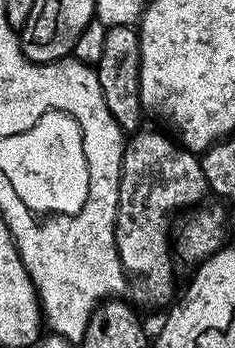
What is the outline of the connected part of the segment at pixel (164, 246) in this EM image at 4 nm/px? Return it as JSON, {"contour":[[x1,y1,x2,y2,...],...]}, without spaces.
{"contour":[[144,131,129,135,124,146,116,214,116,245,118,258,124,267,124,279,128,281,127,295,131,303,141,309,163,309,171,305,177,295,176,268,172,265,174,244,170,239,172,215,197,207,205,199,203,196,209,195,210,189,197,153,188,151,171,135]]}

